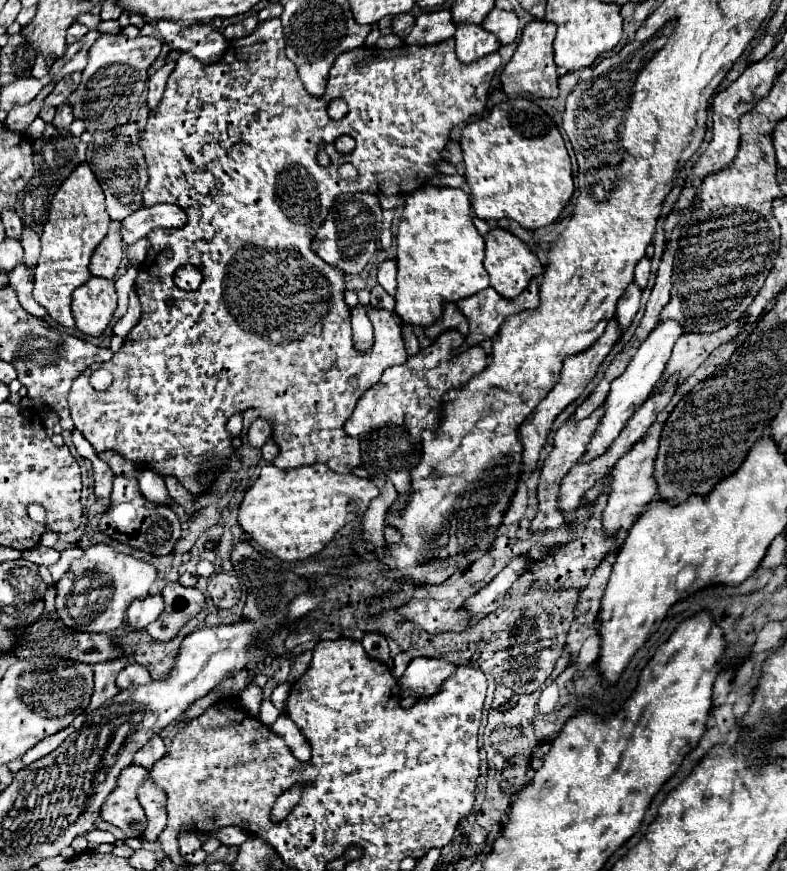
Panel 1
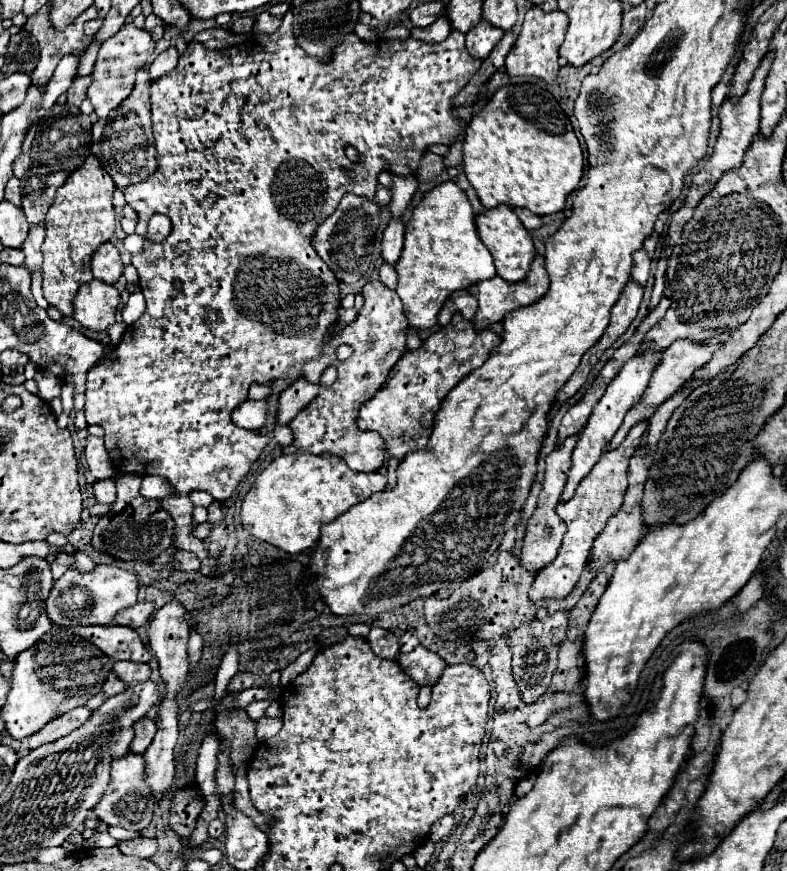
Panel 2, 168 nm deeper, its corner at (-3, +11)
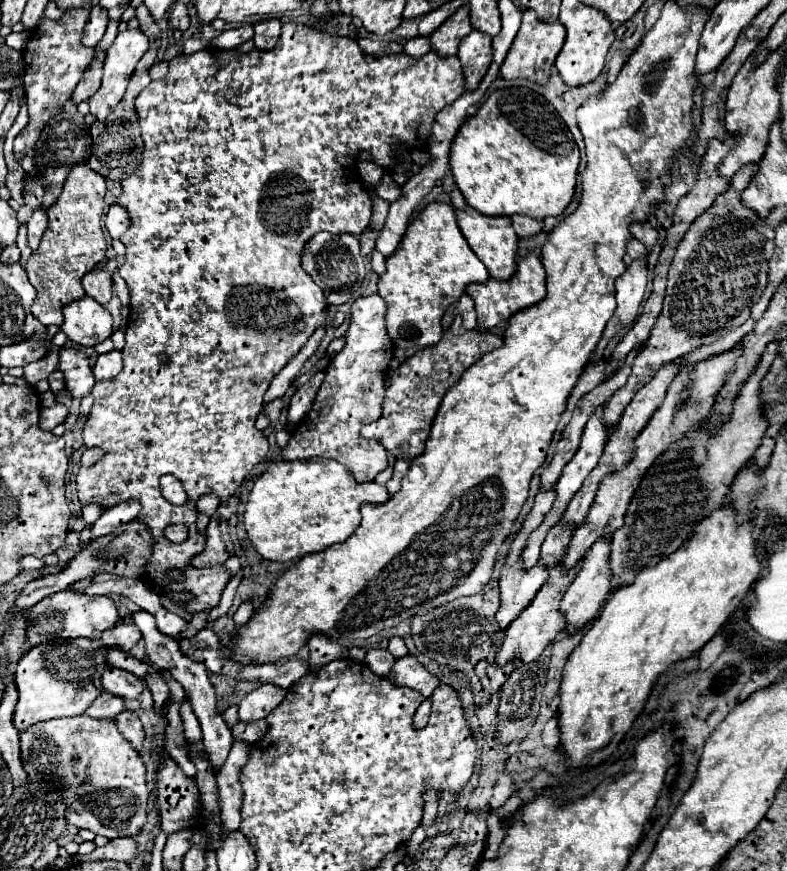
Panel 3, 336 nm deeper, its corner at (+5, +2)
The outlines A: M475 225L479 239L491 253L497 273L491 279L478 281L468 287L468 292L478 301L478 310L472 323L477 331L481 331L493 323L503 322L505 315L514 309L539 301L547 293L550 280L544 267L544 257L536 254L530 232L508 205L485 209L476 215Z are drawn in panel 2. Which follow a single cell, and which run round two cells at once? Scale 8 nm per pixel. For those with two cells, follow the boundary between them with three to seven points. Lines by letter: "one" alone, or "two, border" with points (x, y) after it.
A: two, border (536, 254), (523, 279), (510, 282), (497, 275)

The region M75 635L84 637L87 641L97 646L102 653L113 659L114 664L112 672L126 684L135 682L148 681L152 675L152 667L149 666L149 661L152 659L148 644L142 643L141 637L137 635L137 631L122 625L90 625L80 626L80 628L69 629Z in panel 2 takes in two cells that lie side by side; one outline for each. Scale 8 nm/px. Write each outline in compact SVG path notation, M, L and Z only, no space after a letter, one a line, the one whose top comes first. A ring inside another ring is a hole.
M90 625L69 629L97 646L102 653L113 659L147 663L152 659L148 644L142 643L137 631L122 625Z
M127 660L114 662L112 672L126 684L148 681L152 675L152 667L147 663Z

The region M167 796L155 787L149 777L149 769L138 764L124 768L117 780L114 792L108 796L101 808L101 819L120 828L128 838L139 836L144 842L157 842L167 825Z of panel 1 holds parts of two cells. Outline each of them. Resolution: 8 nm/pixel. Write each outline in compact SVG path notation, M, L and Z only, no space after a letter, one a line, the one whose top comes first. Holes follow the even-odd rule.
M130 764L119 773L114 792L102 804L101 819L120 828L128 838L141 837L146 829L146 815L137 795L146 777L149 769Z
M146 777L137 795L147 819L142 841L157 842L167 825L167 796L161 788L155 787L150 777Z

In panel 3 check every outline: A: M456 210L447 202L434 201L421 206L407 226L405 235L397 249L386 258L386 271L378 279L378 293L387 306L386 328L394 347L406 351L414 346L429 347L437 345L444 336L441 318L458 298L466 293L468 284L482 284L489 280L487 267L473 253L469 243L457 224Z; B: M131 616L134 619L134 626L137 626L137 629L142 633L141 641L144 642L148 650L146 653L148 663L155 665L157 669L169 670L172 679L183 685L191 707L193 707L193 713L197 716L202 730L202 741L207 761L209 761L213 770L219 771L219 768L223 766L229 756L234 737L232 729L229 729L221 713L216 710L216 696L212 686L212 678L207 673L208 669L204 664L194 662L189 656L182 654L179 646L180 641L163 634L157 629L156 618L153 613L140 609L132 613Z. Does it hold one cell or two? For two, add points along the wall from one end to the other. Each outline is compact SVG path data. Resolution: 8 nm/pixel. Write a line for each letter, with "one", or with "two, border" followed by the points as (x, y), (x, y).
A: one
B: one

